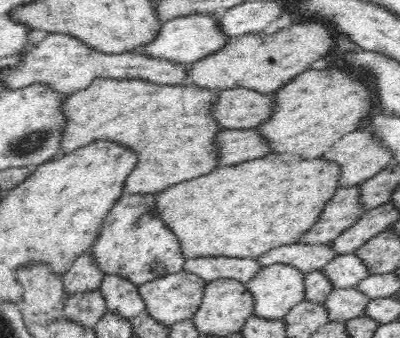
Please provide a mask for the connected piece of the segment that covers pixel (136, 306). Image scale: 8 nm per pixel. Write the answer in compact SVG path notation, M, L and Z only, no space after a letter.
M106 274L98 289L105 299L107 312L131 319L145 311L145 301L139 295L139 285L135 285L127 277Z

